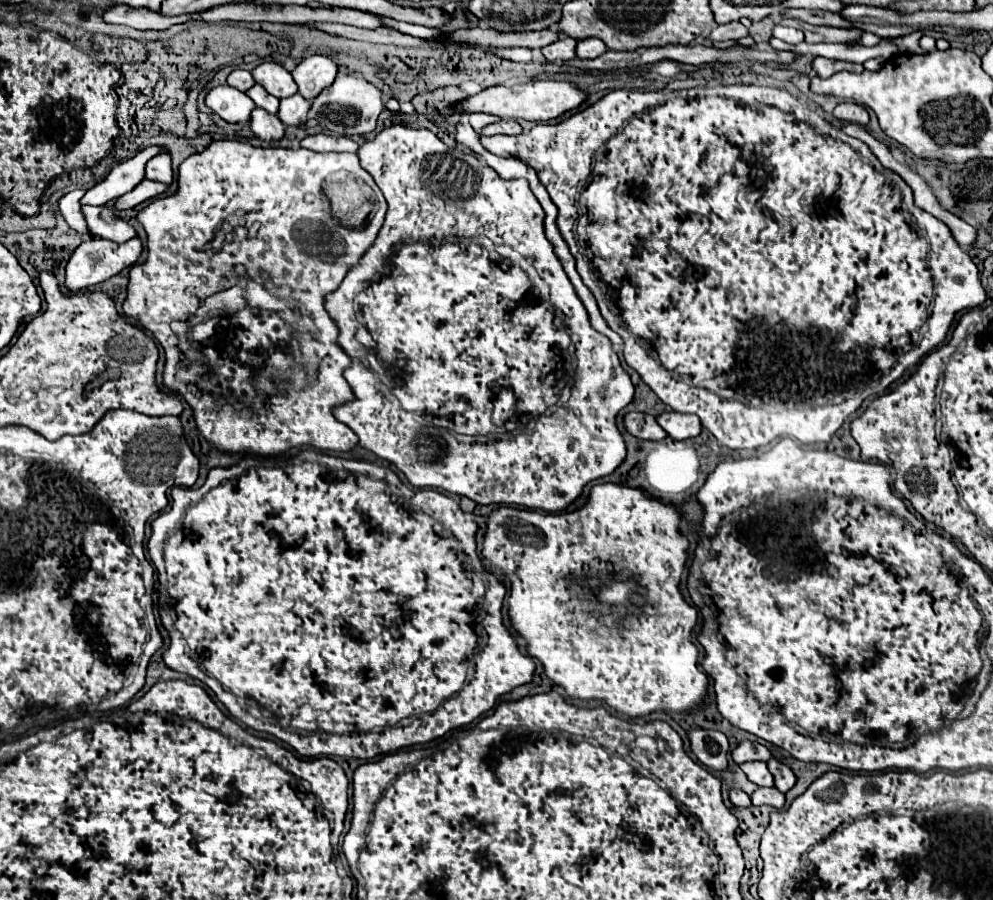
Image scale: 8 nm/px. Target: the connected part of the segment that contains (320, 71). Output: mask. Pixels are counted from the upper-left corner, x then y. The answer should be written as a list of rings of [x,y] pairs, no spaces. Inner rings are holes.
[[[312,55],[312,57],[306,57],[292,71],[292,77],[298,85],[298,93],[302,97],[306,97],[308,101],[312,101],[322,89],[326,89],[328,85],[334,83],[336,71],[338,71],[338,67],[330,57]]]

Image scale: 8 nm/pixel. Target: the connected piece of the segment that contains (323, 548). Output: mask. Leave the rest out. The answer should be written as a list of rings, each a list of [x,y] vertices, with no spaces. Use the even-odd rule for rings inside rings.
[[[304,451],[298,455],[296,463],[288,463],[284,467],[270,467],[270,463],[252,463],[252,457],[228,467],[228,469],[212,469],[208,473],[206,483],[200,489],[186,489],[174,487],[172,489],[172,505],[162,511],[152,521],[152,535],[148,539],[148,553],[150,557],[164,557],[164,567],[168,573],[168,603],[174,609],[174,627],[180,631],[170,631],[170,649],[164,653],[164,663],[180,673],[186,673],[204,685],[208,685],[216,693],[216,697],[226,705],[232,717],[240,723],[256,729],[266,731],[280,741],[294,747],[304,757],[318,757],[318,755],[338,755],[338,757],[356,757],[356,759],[374,759],[376,755],[386,755],[398,751],[402,747],[428,743],[436,737],[442,737],[450,729],[462,727],[472,723],[476,717],[490,711],[496,699],[516,685],[530,683],[534,673],[534,661],[518,651],[516,641],[510,637],[508,629],[502,623],[502,599],[506,595],[504,585],[494,579],[494,575],[486,573],[478,555],[476,555],[476,523],[470,515],[462,513],[458,503],[438,491],[418,491],[406,487],[398,475],[388,467],[378,467],[364,461],[340,459],[324,453]],[[186,639],[186,653],[178,647],[178,641]],[[216,677],[236,677],[236,689],[242,689],[246,697],[252,697],[266,715],[276,723],[264,723],[252,717],[246,707],[240,707],[236,697],[222,689]]]

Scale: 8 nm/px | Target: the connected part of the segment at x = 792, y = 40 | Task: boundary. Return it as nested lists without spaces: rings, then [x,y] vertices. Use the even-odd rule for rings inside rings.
[[[774,25],[772,29],[772,35],[782,39],[784,43],[790,43],[790,45],[798,45],[804,41],[804,33],[794,29],[794,27],[784,27],[784,25]]]

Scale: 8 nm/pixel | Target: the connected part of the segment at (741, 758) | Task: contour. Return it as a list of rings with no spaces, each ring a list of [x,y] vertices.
[[[742,741],[734,751],[732,759],[736,763],[746,763],[746,761],[770,761],[772,753],[758,741]]]

